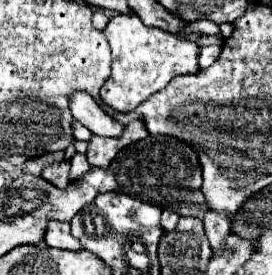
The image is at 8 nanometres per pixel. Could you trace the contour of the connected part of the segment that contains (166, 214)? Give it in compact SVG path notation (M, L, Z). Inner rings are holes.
M163 209L161 214L161 225L165 230L171 232L175 230L177 222L180 218L181 216L176 212L169 209Z

